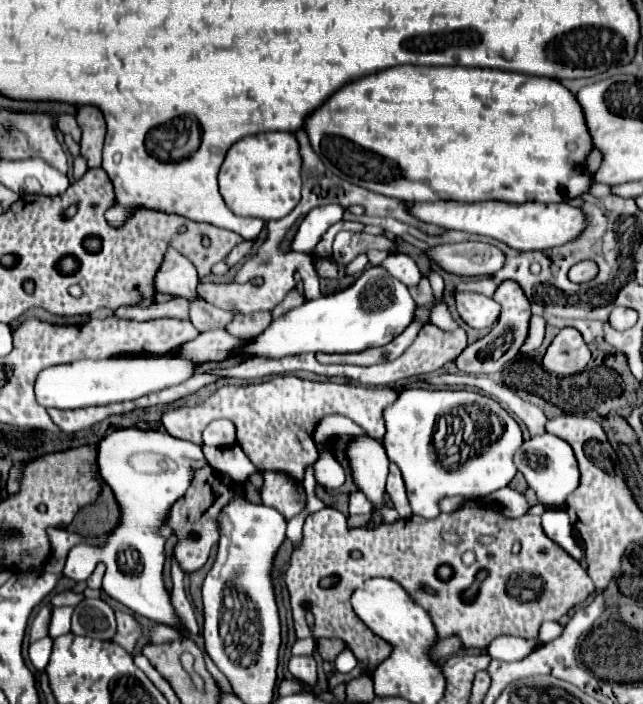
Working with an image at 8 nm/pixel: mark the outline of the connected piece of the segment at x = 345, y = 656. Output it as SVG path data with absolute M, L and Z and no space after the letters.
M344 647L342 653L340 653L340 655L336 657L336 661L334 661L334 669L336 669L336 671L342 671L342 673L350 673L356 665L358 665L358 661L356 661L354 653L350 651L350 647Z

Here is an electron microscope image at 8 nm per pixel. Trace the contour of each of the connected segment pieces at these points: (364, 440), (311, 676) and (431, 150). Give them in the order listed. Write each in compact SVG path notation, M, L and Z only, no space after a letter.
M368 435L350 437L346 443L346 457L350 463L352 479L356 487L368 497L374 509L382 515L382 523L394 523L400 519L394 507L384 505L384 485L388 477L388 457L380 441Z
M312 655L292 657L288 663L288 669L298 681L302 681L310 687L314 687L314 683L317 682L317 663Z
M394 67L388 71L380 71L376 75L368 75L364 79L358 79L356 83L350 83L348 87L336 91L308 123L304 123L304 129L310 135L310 143L314 151L320 155L324 165L338 175L340 179L346 179L350 183L356 183L368 191L394 197L408 203L424 203L424 201L462 201L462 203L478 203L478 201L506 201L506 203L526 203L526 201L538 201L538 203L566 203L572 201L584 193L590 191L594 185L594 175L584 169L586 157L590 155L592 137L584 119L582 105L578 103L576 95L566 89L560 81L548 79L548 77L534 77L514 71L500 71L500 69L470 69L470 67Z

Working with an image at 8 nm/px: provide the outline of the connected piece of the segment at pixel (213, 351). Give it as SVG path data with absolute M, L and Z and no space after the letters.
M216 329L216 331L202 333L194 341L188 341L186 345L182 345L180 355L188 355L188 359L200 359L200 363L224 361L224 351L228 351L228 347L236 347L236 343L242 343L242 341L244 339L230 337L224 329Z

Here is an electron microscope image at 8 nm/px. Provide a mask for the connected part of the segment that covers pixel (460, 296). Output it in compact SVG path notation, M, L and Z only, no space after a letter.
M454 291L454 299L456 299L458 315L472 329L486 329L500 315L500 305L494 299L488 299L480 293Z

